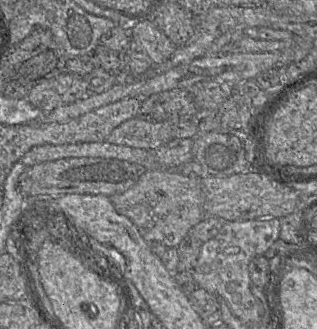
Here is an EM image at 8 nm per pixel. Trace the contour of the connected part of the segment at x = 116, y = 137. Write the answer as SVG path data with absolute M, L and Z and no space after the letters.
M137 116L116 127L107 142L145 150L156 150L173 138L173 123L169 120L152 123Z

